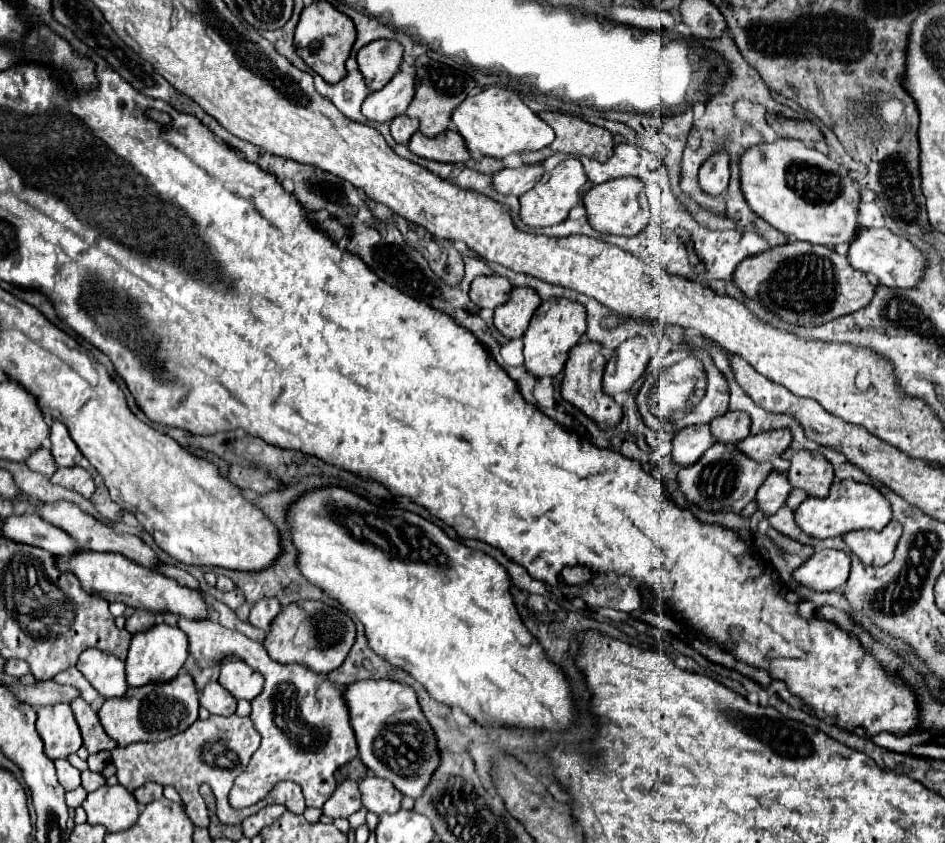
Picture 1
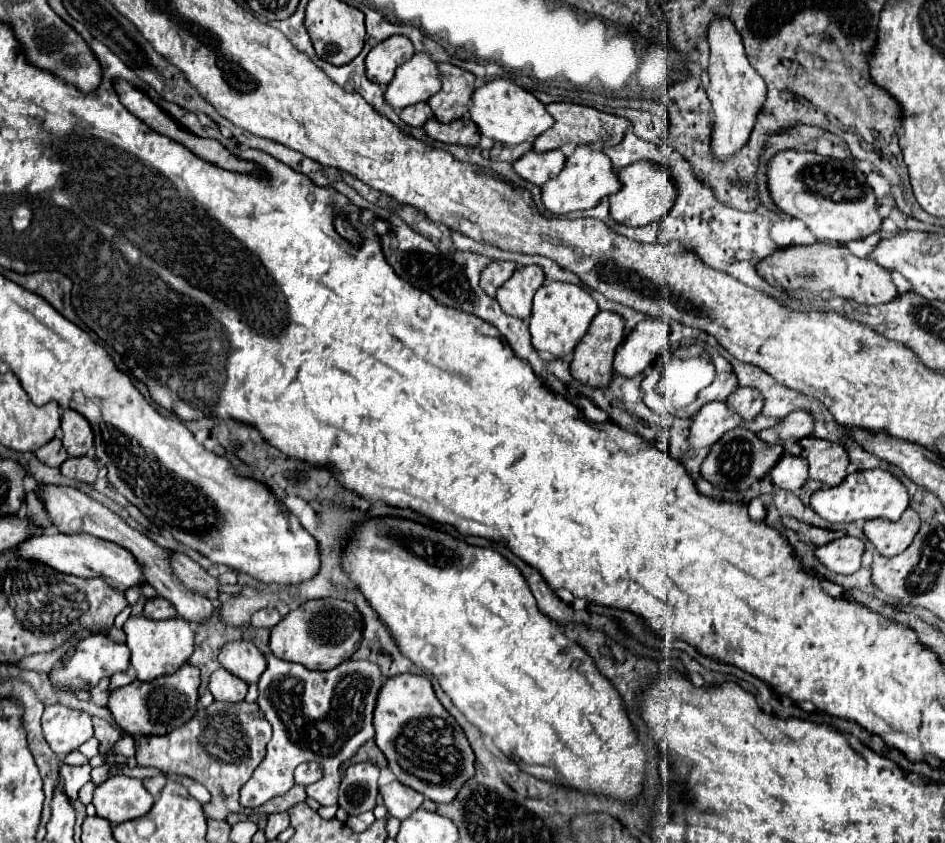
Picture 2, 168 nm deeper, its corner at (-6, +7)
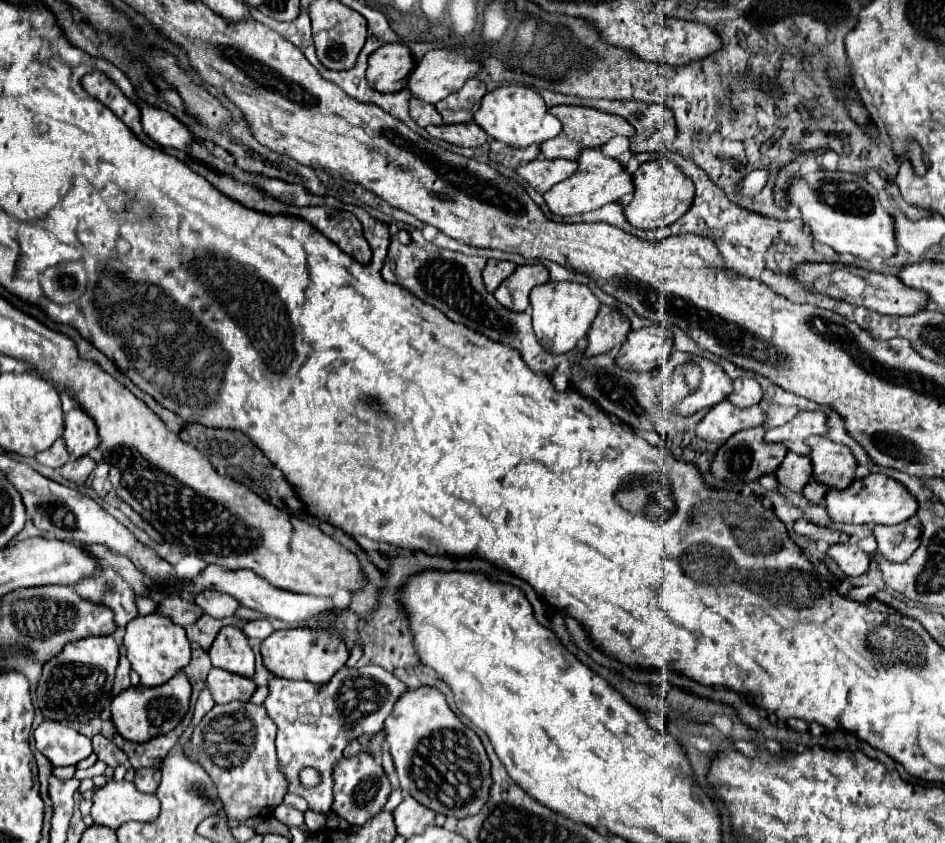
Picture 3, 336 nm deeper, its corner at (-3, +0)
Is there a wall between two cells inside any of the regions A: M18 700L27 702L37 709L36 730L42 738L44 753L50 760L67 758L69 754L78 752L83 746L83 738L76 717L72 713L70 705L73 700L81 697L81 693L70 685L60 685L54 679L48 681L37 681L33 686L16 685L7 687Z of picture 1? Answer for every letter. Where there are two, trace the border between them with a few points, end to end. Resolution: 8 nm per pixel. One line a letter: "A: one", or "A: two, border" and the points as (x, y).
A: two, border (69, 705), (58, 702), (41, 705), (36, 708)

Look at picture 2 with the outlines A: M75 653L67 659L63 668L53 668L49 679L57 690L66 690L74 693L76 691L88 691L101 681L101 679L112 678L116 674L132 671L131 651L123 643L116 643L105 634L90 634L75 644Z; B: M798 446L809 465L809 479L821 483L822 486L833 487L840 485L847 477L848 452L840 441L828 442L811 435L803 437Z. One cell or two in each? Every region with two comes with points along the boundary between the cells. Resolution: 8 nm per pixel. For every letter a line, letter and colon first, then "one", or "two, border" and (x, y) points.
A: one
B: one

